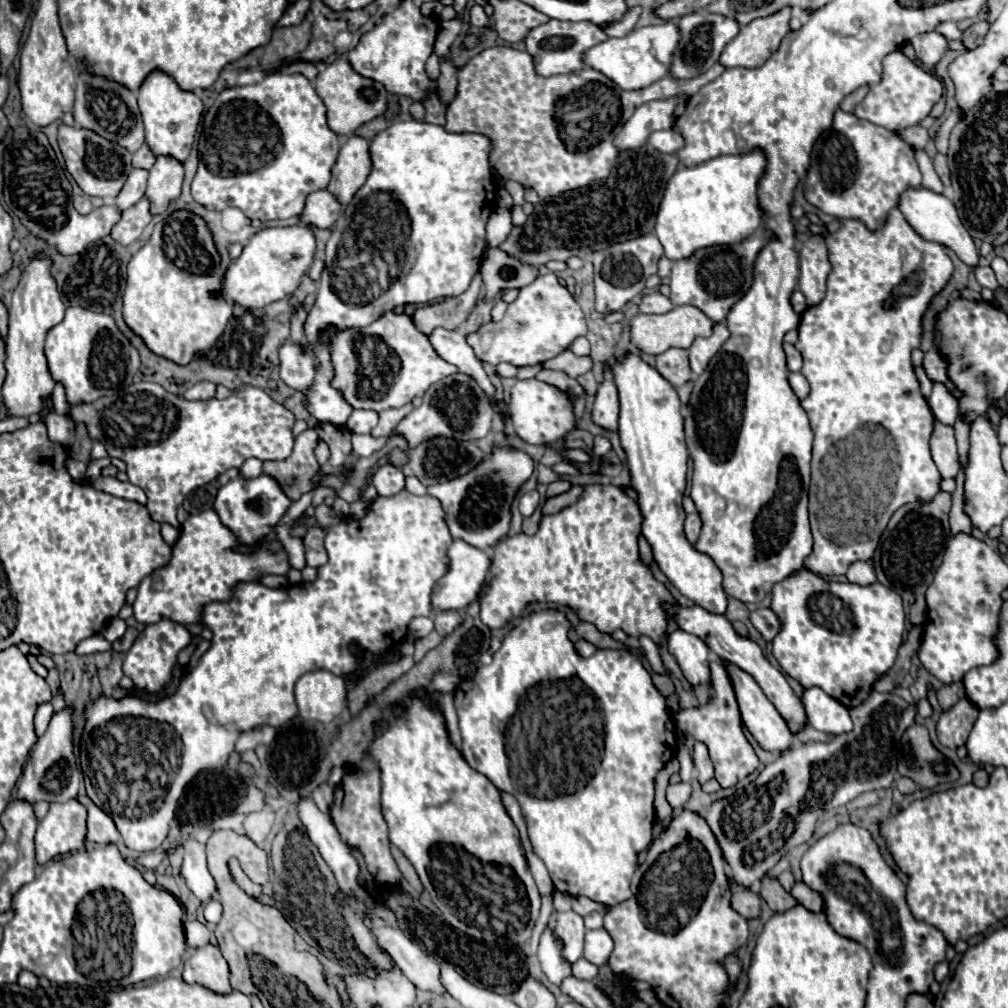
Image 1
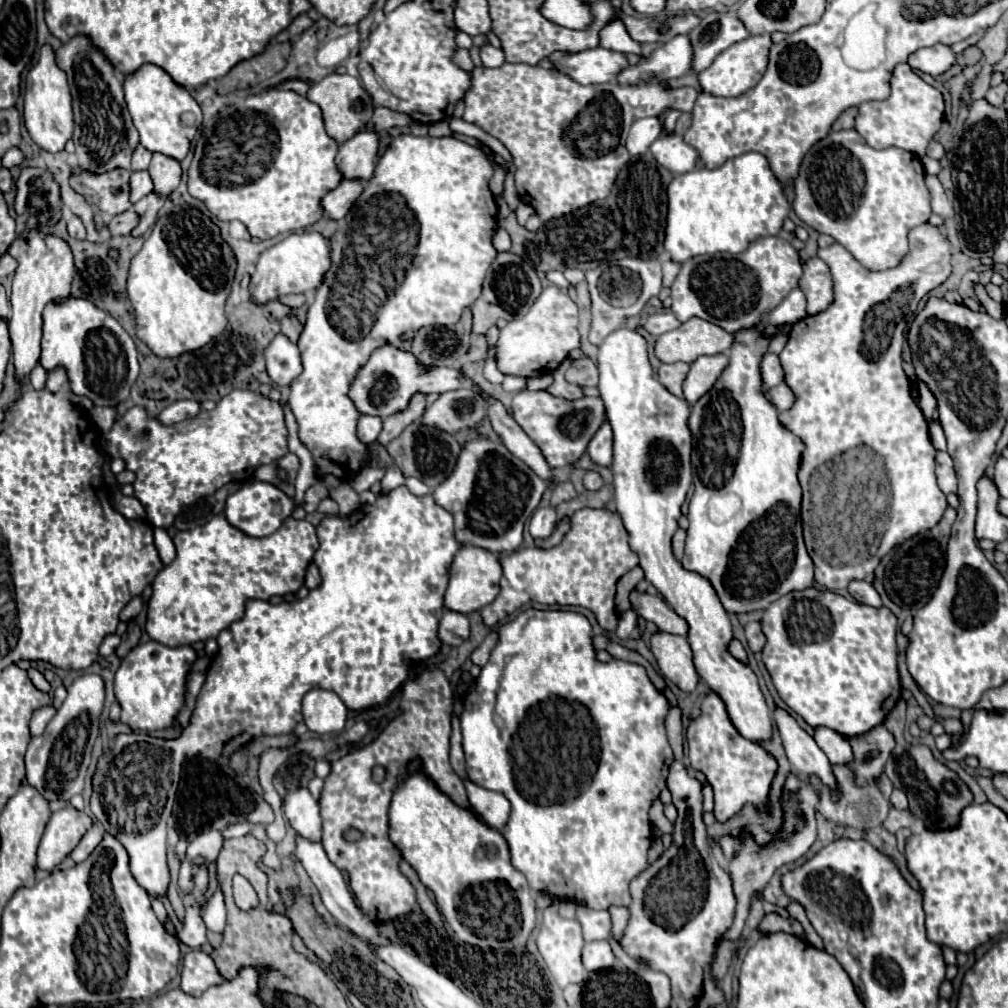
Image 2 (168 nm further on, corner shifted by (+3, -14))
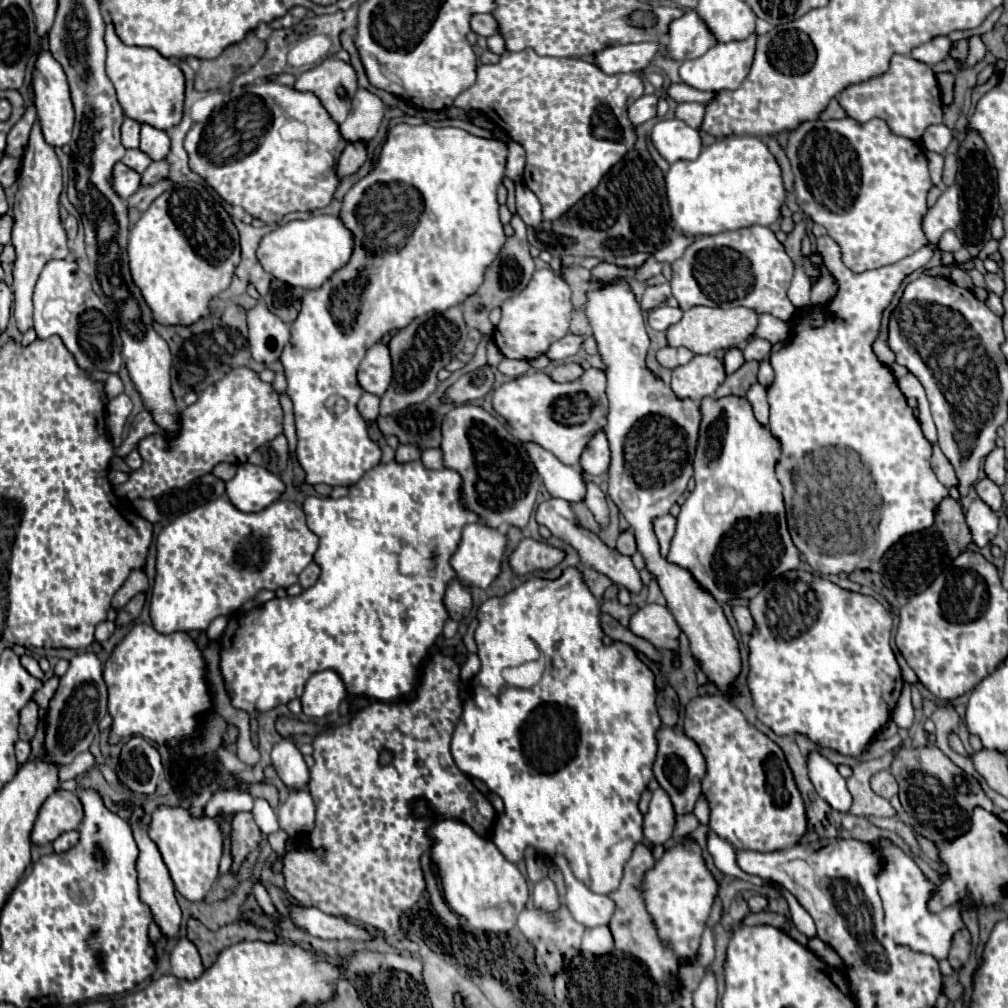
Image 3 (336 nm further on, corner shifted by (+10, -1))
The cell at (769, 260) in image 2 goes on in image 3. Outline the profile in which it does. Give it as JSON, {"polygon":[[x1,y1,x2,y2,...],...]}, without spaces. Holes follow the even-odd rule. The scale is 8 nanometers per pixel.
{"polygon":[[762,225,750,229,726,231,708,235,694,241,680,259,672,263,672,295,678,299,680,309,696,305,706,307,748,307,756,313,772,313,786,321,794,315,796,307,788,299,794,265,786,255,774,231],[728,275,728,281,726,281]]}

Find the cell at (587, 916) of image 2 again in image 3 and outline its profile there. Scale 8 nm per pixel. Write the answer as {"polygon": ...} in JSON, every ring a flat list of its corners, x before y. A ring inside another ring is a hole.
{"polygon":[[564,855,554,857,556,865,564,873,566,881,566,905,572,913,572,917,586,925,586,927,598,927,598,925,608,925,612,919,612,913,616,909,614,901,608,895,598,895,592,893,582,881,578,881,566,861]]}

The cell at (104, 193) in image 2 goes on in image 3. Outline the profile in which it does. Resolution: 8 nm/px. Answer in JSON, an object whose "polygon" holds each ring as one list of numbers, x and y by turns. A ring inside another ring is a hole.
{"polygon":[[116,163,114,167,114,189,122,199,128,199,140,187,140,173,128,169,124,163]]}

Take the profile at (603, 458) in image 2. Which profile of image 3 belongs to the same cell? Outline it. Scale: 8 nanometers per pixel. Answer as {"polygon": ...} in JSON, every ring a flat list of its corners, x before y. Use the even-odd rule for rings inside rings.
{"polygon":[[602,431,596,433,592,437,592,441,588,443,588,447,584,449,584,453,580,457,580,465,582,465,584,473,588,473,588,475,602,475,608,471,610,451,608,451,606,435]]}

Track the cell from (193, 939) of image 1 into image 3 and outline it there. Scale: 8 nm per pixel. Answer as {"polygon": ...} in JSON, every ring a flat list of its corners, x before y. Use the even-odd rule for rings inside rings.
{"polygon":[[160,805,152,813,148,835,158,845,176,891,188,901,204,901,206,893,218,877,218,865,224,851,224,837,218,817,194,817,190,807]]}

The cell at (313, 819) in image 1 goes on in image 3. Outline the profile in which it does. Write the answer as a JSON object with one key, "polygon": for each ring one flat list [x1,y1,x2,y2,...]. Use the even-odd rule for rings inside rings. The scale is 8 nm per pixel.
{"polygon":[[282,739,274,745,272,765,288,789,304,789,308,785,308,767,302,759,302,753,292,741]]}

